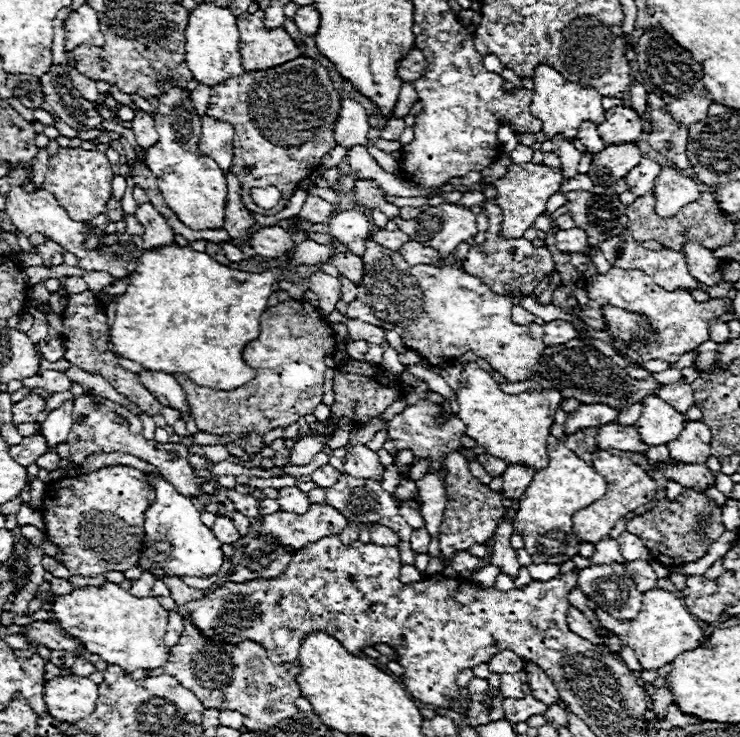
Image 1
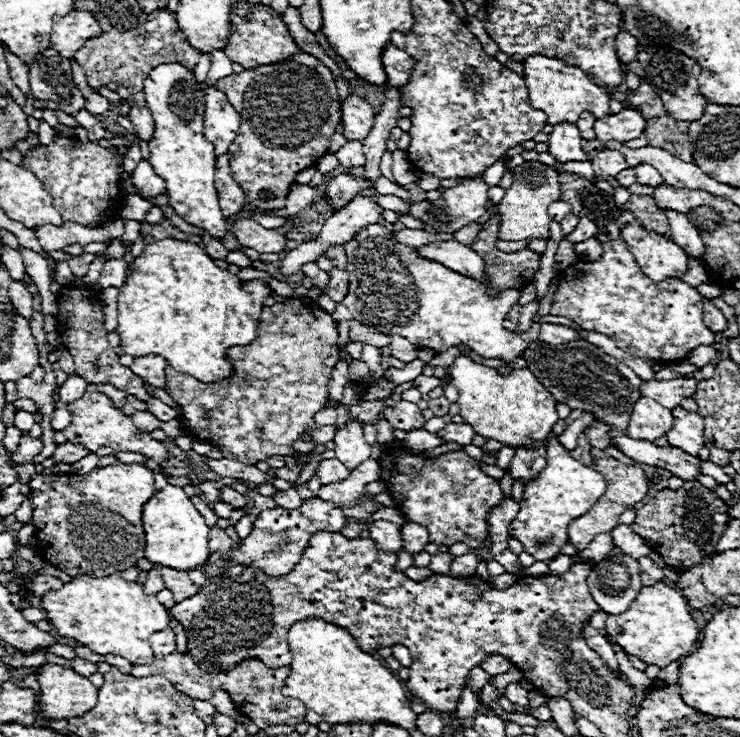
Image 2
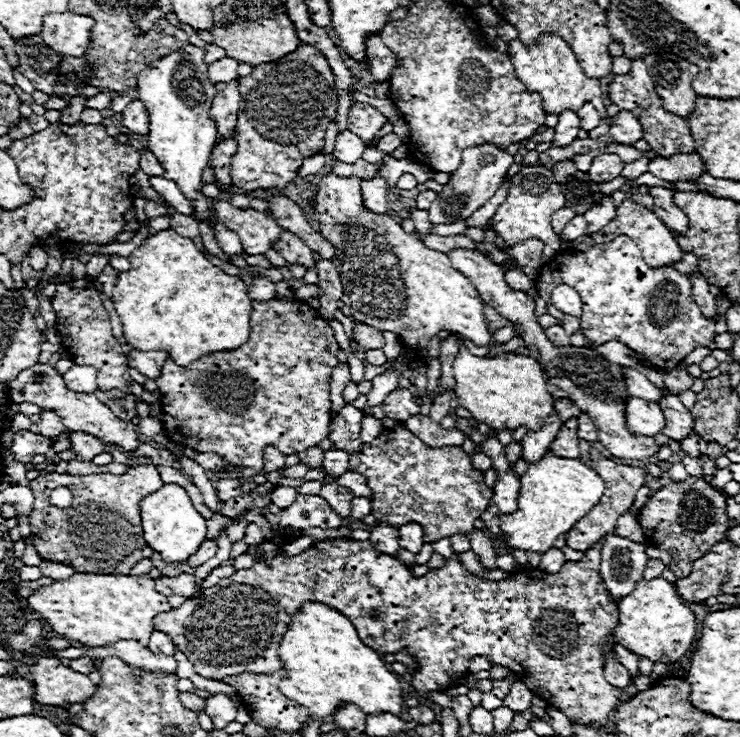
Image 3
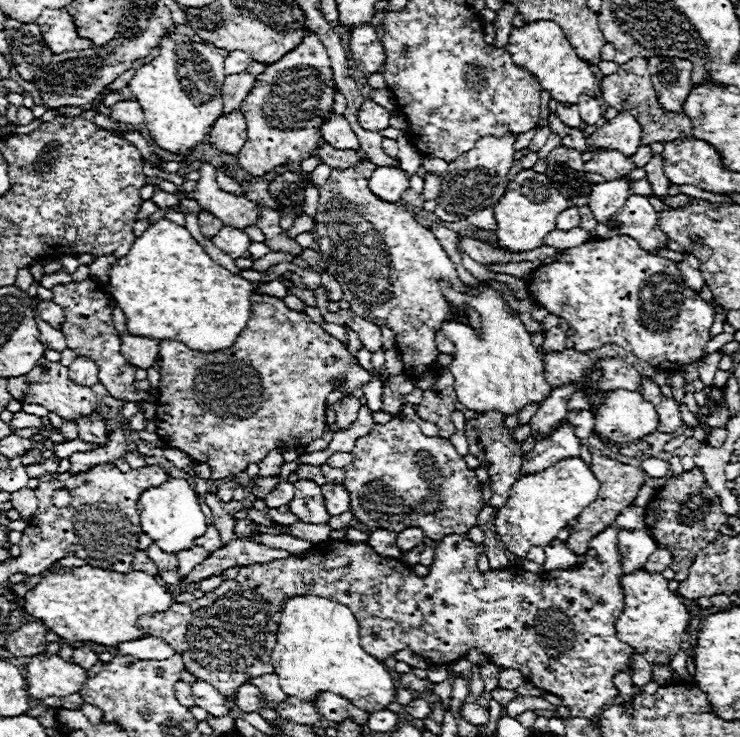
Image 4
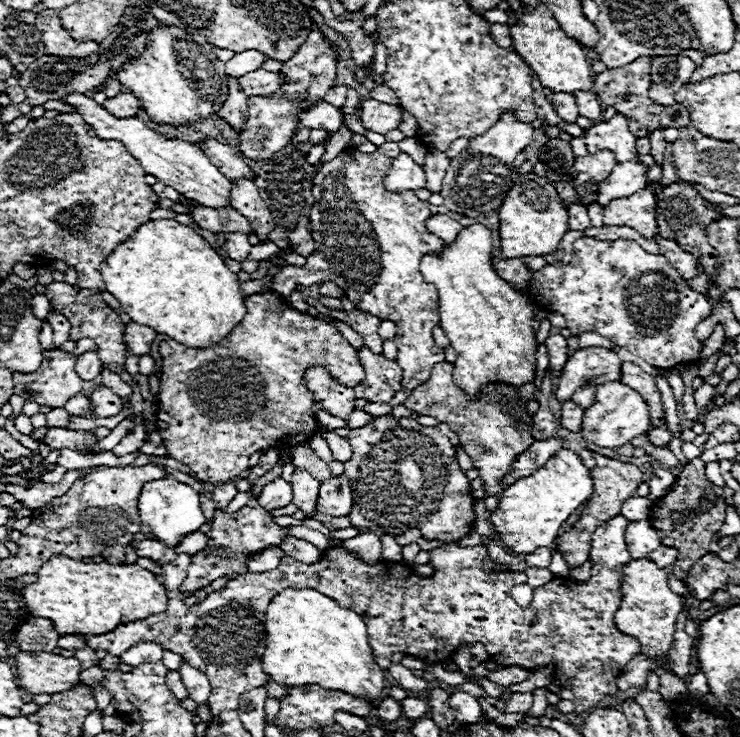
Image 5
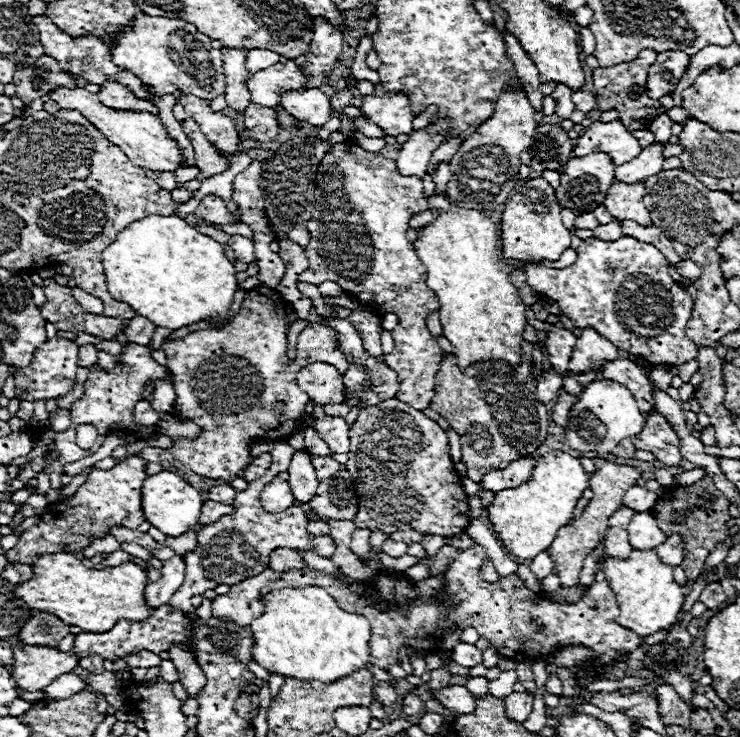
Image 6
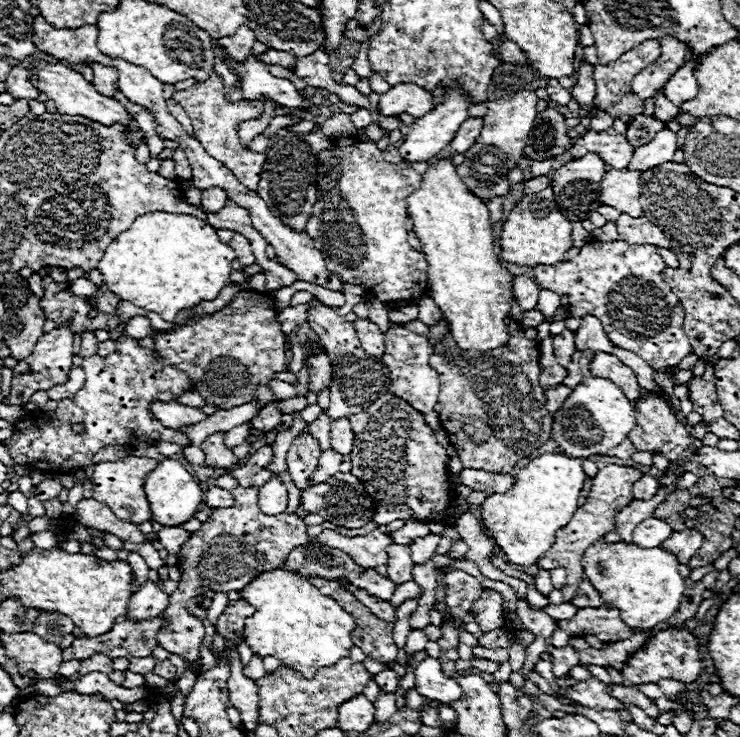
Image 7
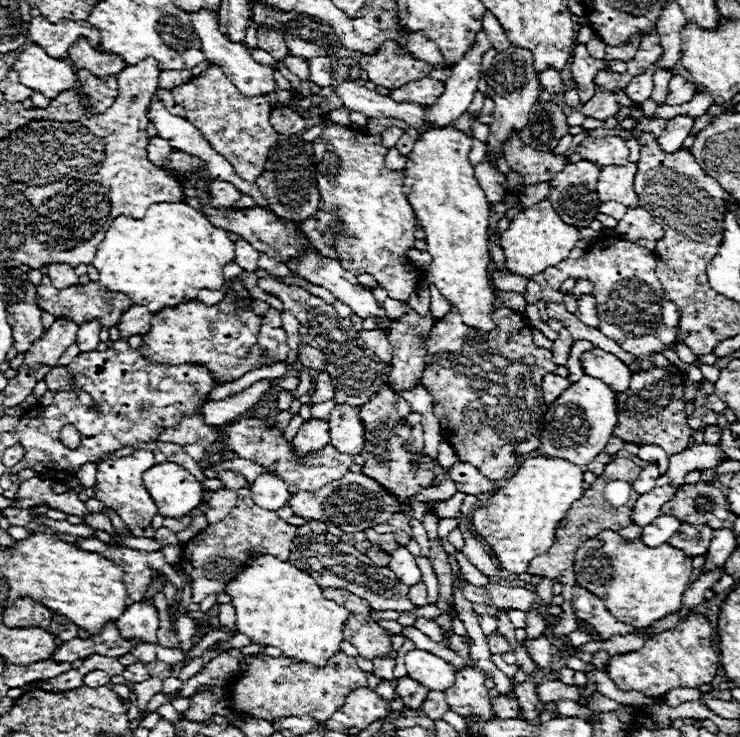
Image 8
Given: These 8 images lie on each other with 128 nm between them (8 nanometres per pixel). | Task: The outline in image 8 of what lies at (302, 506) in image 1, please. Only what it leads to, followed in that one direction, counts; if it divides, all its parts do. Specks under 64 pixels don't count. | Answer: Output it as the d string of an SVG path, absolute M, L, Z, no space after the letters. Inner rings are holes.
M260 474L254 482L252 482L252 498L254 502L264 508L264 510L280 510L282 506L286 506L288 498L292 496L284 484L284 480L280 480L278 476L272 474Z

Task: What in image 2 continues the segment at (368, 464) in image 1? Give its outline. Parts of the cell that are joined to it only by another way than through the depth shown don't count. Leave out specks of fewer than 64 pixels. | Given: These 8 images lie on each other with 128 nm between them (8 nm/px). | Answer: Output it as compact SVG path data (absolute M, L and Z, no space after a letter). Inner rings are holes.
M350 418L346 422L346 426L336 430L334 442L336 442L336 448L334 448L336 458L340 458L340 462L344 462L344 466L350 466L350 470L354 470L362 462L370 460L372 446L364 440L362 422L358 422L358 420Z

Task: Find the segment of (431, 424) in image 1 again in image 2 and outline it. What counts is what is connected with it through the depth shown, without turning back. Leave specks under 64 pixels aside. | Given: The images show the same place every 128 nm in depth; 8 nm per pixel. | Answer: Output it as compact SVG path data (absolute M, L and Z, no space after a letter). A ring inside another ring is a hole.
M400 400L394 408L388 408L384 414L392 430L408 432L408 430L424 428L426 424L426 418L422 416L422 410L418 408L418 404L412 404L406 400ZM450 422L438 434L440 434L440 438L444 438L444 442L454 442L454 444L460 444L460 446L468 446L472 442L474 430L468 424L454 424L454 422Z

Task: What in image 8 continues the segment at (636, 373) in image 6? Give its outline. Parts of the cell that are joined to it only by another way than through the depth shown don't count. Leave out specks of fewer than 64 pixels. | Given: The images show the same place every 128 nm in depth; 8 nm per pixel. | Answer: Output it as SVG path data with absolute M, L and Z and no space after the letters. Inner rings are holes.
M592 348L590 352L584 352L582 354L582 368L588 376L600 378L608 386L612 386L612 390L616 390L616 392L628 390L628 382L630 382L632 372L628 370L628 366L622 360L618 360L610 352L604 352L600 348Z

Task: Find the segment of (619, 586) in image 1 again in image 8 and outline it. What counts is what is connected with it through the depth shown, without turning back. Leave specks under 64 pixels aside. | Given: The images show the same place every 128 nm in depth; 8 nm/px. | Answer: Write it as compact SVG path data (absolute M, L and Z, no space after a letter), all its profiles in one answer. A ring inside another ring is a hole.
M660 514L652 524L648 524L648 526L642 528L640 540L642 540L646 546L656 548L656 546L666 544L668 538L670 538L672 534L676 534L678 528L680 528L680 522L678 522L674 516Z

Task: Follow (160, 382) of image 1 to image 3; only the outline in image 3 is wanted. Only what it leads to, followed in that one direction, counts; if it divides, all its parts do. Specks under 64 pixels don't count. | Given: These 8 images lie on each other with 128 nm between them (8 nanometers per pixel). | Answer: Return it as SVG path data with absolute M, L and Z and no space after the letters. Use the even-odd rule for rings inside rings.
M132 350L128 354L128 366L138 370L140 374L144 374L150 380L156 380L162 372L164 360L168 358L168 354L164 350L158 352L140 352L140 350Z

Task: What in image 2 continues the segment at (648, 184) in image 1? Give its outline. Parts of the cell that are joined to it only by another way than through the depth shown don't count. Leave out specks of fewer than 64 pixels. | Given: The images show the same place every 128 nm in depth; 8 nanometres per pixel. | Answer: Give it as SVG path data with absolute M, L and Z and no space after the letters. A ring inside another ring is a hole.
M640 164L634 168L636 172L636 182L638 184L644 184L644 186L658 186L662 184L662 178L660 178L660 172L650 166L650 164Z

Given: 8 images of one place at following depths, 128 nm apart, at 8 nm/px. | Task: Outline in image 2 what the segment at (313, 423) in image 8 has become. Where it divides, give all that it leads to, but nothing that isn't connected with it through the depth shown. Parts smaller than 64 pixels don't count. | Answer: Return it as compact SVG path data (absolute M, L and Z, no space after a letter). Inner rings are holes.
M320 498L304 500L302 506L296 510L282 510L282 508L264 510L258 514L252 534L246 540L242 540L240 548L230 550L227 557L206 566L205 575L207 578L219 576L229 566L230 561L254 564L270 576L288 574L294 568L296 560L302 556L302 552L308 548L312 534L340 532L344 528L344 524L346 524L346 516L342 514L342 510L336 504L324 502Z

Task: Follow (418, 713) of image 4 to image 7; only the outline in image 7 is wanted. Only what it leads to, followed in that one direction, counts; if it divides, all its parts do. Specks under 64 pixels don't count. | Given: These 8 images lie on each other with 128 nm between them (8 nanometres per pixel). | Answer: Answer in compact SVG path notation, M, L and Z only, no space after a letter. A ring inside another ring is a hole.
M412 688L412 690L406 690L406 694L404 694L404 706L406 706L406 708L418 710L424 702L426 702L426 698L424 698L424 696L420 696L414 688Z

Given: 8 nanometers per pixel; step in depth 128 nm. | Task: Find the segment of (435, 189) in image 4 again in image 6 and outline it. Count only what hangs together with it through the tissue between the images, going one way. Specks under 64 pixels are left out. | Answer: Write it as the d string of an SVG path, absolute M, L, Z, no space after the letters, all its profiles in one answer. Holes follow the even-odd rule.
M452 138L452 140L448 140L448 142L442 142L442 144L436 148L436 152L432 154L432 158L430 158L428 174L434 176L436 170L438 170L438 166L440 166L442 162L450 162L452 156L454 156L454 152L456 152L458 148L460 148L460 138Z

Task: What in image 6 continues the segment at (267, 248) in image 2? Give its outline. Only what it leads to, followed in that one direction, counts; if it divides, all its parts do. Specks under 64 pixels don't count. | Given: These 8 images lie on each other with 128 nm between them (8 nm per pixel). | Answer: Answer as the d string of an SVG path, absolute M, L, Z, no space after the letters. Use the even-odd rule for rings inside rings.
M56 88L54 92L50 92L50 98L54 102L58 102L60 108L64 108L64 110L78 110L80 114L84 114L90 120L90 124L94 124L112 144L120 146L124 150L124 154L128 154L128 158L132 158L132 162L136 162L136 166L142 166L144 170L158 170L158 172L168 172L168 170L176 172L180 166L186 166L178 142L168 134L166 126L162 124L162 120L156 114L112 110L112 108L104 106L96 94L92 94L84 88L72 88L72 90Z

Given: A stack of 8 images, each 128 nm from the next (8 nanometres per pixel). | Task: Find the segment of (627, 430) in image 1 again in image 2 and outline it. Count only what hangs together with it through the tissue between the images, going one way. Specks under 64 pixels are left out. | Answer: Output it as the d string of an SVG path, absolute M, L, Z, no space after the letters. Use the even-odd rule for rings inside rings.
M594 422L588 430L584 430L584 434L590 438L590 444L594 448L600 448L600 450L606 450L610 446L614 446L612 442L612 436L610 436L610 426L604 424L604 422Z

